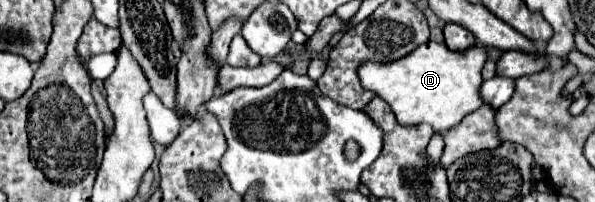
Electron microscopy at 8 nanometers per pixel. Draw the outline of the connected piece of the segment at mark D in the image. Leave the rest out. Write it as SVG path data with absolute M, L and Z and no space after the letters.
M429 40L397 62L363 64L359 68L359 78L363 88L379 94L379 98L383 98L393 108L399 124L415 126L425 122L441 134L483 106L483 98L479 98L479 86L483 84L481 70L485 62L485 46L475 44L465 52L453 52L445 44Z

